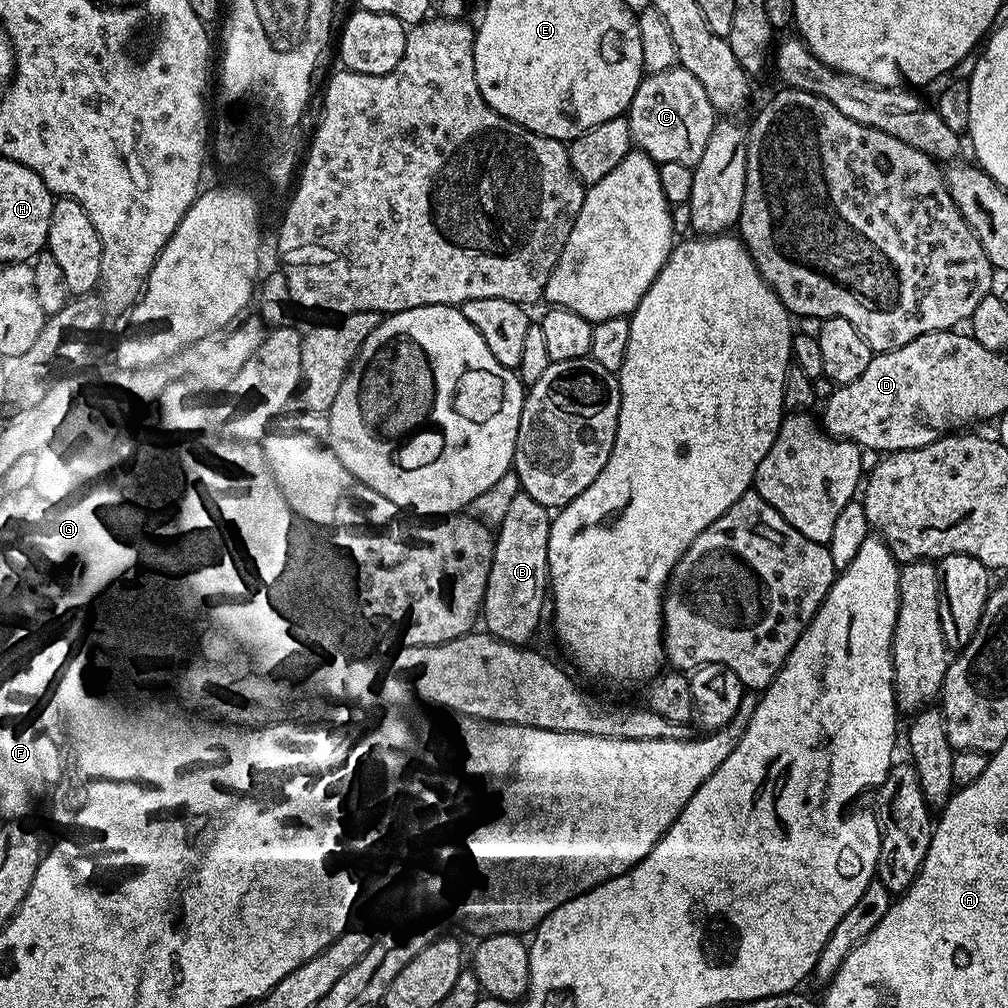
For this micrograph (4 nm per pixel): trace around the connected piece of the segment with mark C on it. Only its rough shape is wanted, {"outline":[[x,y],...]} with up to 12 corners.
{"outline":[[673,66],[641,79],[626,117],[657,165],[702,158],[718,113]]}

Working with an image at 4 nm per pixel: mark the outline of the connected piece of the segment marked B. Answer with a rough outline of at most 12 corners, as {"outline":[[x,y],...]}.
{"outline":[[521,490],[495,529],[482,605],[524,646],[550,592],[549,509]]}

